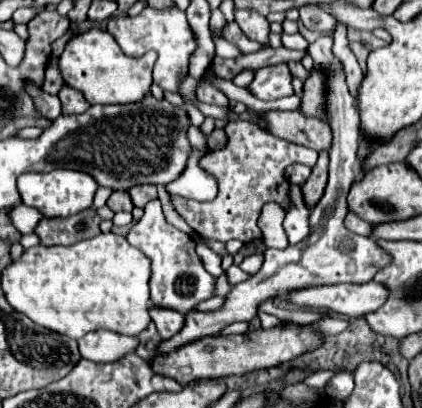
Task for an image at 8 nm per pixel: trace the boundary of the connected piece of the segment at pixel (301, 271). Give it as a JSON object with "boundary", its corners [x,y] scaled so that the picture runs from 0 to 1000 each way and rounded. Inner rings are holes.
{"boundary":[[[761,91],[746,105],[732,110],[732,135],[751,159],[765,159],[780,174],[780,243],[775,243],[775,267],[780,267],[780,306],[789,316],[789,355],[780,365],[780,449],[775,463],[761,483],[761,493],[737,512],[732,527],[732,576],[694,605],[680,605],[671,615],[637,610],[628,620],[628,645],[618,664],[585,689],[557,699],[538,723],[533,743],[491,767],[472,762],[448,762],[438,772],[438,797],[429,801],[429,816],[419,826],[405,826],[400,836],[382,836],[367,855],[367,870],[396,870],[429,846],[443,846],[453,836],[467,836],[486,821],[514,821],[524,816],[543,792],[557,787],[595,787],[618,743],[647,738],[661,723],[704,713],[704,708],[727,708],[727,703],[751,703],[751,699],[799,699],[799,694],[870,694],[884,684],[884,674],[922,650],[927,630],[884,591],[855,576],[832,571],[818,551],[813,537],[827,522],[822,502],[822,473],[841,444],[841,404],[846,404],[846,360],[855,346],[855,287],[836,257],[836,238],[822,223],[818,208],[818,184],[813,184],[813,159],[808,150],[789,135],[784,125],[789,96],[784,91]]]}

